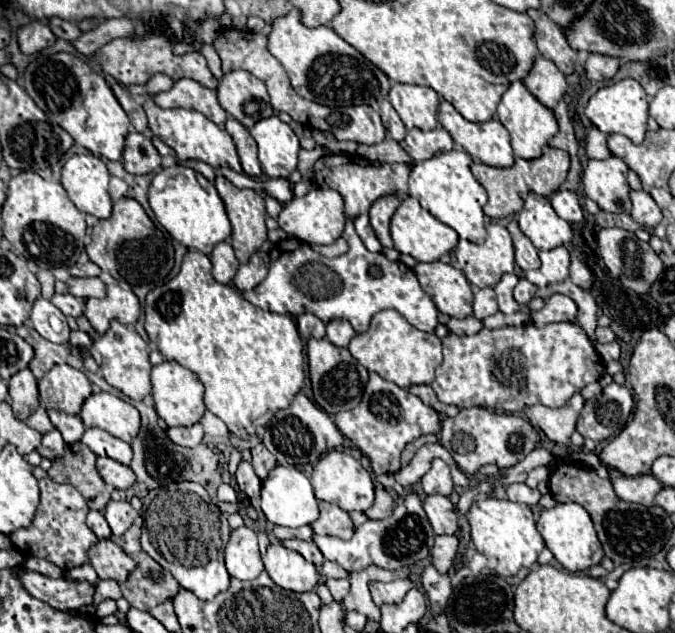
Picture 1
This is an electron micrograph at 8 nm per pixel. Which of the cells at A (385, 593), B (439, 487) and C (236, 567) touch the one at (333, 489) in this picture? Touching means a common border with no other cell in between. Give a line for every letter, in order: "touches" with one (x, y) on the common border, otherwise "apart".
A: apart
B: apart
C: apart

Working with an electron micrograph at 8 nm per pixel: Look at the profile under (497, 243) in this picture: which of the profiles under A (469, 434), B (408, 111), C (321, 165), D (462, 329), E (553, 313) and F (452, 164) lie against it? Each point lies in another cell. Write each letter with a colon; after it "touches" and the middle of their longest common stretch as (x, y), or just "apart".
A: apart
B: apart
C: apart
D: apart
E: apart
F: touches (478, 243)

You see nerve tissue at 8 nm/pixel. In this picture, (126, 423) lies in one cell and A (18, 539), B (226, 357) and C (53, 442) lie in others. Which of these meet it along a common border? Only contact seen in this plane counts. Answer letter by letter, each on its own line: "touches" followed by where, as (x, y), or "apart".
A: apart
B: apart
C: apart

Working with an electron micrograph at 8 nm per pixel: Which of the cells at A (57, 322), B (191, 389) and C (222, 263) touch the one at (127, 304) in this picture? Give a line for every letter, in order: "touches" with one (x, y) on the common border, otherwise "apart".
A: apart
B: apart
C: apart

